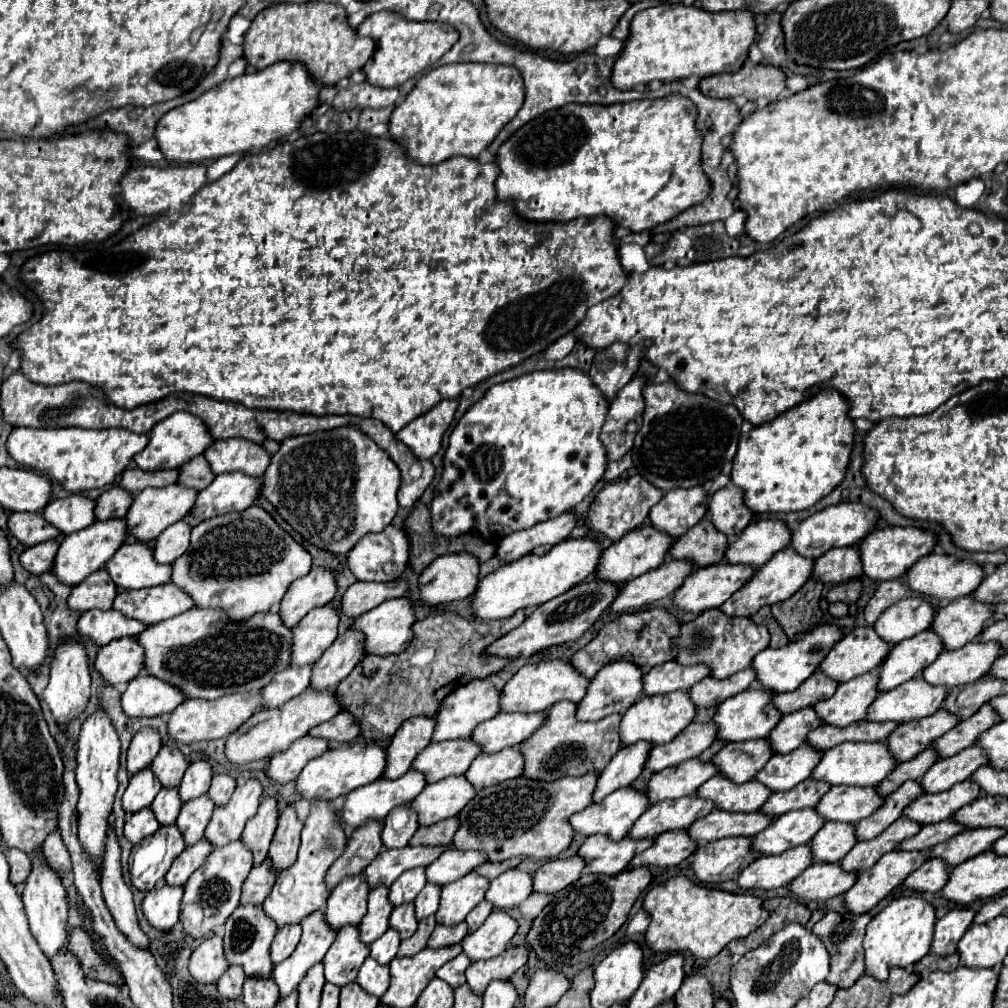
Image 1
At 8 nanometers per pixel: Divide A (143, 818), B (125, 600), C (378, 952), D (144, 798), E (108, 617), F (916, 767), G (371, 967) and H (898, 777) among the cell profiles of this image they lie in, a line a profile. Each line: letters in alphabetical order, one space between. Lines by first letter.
A
B
C
D
E
F H
G

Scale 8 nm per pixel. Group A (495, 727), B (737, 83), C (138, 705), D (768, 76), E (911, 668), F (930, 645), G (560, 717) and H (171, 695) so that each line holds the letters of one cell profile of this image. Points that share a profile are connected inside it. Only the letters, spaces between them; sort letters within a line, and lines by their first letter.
A
B D
C H
E F
G

